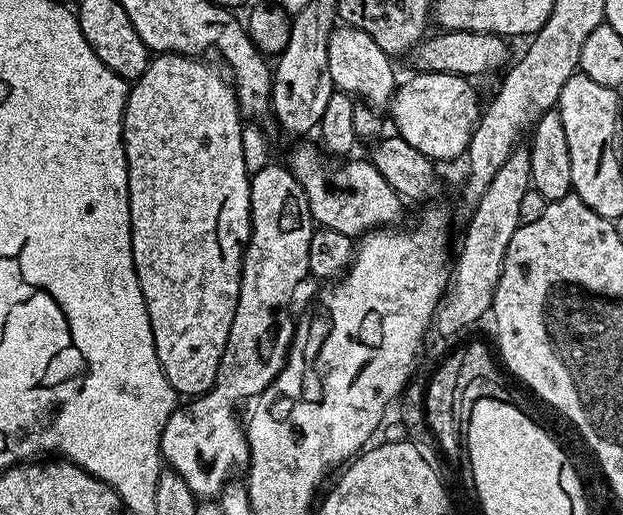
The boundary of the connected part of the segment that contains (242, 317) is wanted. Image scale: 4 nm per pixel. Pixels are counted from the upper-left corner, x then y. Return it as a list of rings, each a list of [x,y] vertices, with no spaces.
[[[276,162],[268,163],[266,168],[257,170],[251,176],[251,237],[243,250],[243,265],[241,266],[241,286],[237,298],[237,310],[233,314],[233,326],[229,326],[229,342],[225,342],[225,354],[221,354],[221,362],[217,366],[217,378],[211,391],[201,397],[202,403],[195,402],[192,408],[176,407],[174,414],[165,422],[165,430],[161,434],[159,447],[166,467],[172,468],[181,478],[185,478],[185,486],[193,490],[197,498],[218,497],[223,485],[227,483],[234,468],[242,469],[245,464],[239,456],[235,456],[245,444],[244,437],[235,432],[223,432],[219,424],[211,428],[202,436],[203,428],[199,423],[203,420],[203,408],[215,412],[219,416],[227,416],[238,396],[254,398],[264,392],[273,378],[282,370],[283,363],[287,360],[287,352],[291,348],[291,340],[295,336],[296,317],[291,317],[291,299],[299,288],[299,283],[309,276],[309,242],[313,238],[317,227],[311,218],[309,202],[305,198],[305,190],[301,182],[290,170],[283,168]]]

